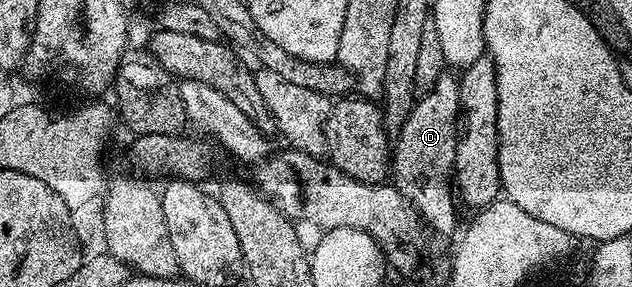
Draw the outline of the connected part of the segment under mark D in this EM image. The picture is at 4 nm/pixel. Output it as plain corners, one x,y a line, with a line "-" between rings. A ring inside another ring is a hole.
452,74
441,75
433,88
414,102
403,129
396,132
395,146
391,151
392,186
417,210
422,224
441,235
458,230
458,204
455,202
455,187
451,180
459,138
461,85
458,76

